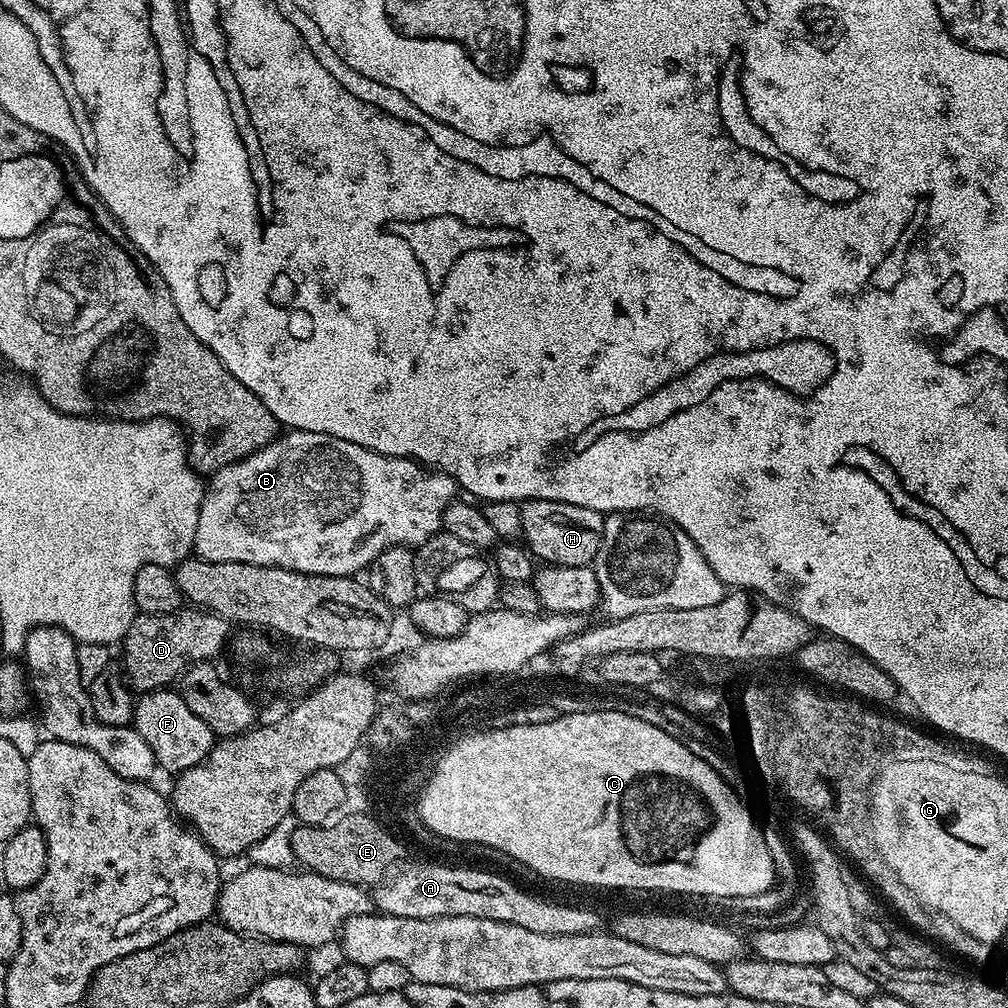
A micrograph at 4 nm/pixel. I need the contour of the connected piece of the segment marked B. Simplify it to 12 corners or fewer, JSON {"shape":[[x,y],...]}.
{"shape":[[306,430],[211,473],[199,559],[355,577],[456,480]]}

